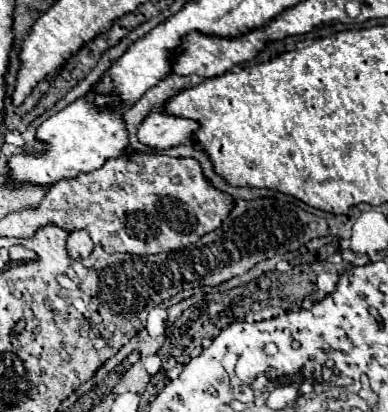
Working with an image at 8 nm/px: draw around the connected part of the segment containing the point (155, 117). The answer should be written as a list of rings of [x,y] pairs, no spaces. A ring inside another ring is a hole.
[[[164,106],[152,110],[148,118],[140,124],[138,138],[142,144],[154,148],[154,150],[166,150],[178,144],[192,142],[194,132],[200,128],[196,120],[180,118],[164,112]]]

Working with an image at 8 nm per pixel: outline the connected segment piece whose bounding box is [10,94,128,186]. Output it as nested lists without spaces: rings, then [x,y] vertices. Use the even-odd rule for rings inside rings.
[[[86,94],[60,110],[58,114],[44,120],[36,132],[36,138],[50,144],[46,154],[38,156],[14,156],[10,160],[10,178],[16,184],[34,182],[52,186],[60,178],[74,178],[80,172],[100,168],[108,158],[118,158],[128,146],[128,130],[118,108],[100,108],[94,104],[94,94]]]

